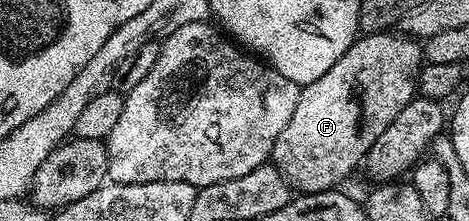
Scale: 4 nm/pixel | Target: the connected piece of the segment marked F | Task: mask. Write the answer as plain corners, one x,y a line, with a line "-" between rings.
405,33
363,34
361,37
355,38
353,45
344,53
344,57
340,57
340,61
336,61
336,65
332,65
332,69
328,69
328,73
324,73
324,77
316,77
316,81
307,83
302,87
300,101
296,101
296,110
292,113
292,121
288,121
288,125
284,125
284,133
280,133
280,137
276,137
272,166
284,176
286,182
295,192
311,195
317,191
335,190
341,184
338,183
341,179
348,178
357,167
359,170
363,166
366,154
370,152
372,145
376,145
376,137
380,137
380,133
384,133
384,129
388,129
388,125
392,125
392,121
396,118
396,113
400,113
400,109
407,107
416,98
418,70
423,66
424,51
419,40

